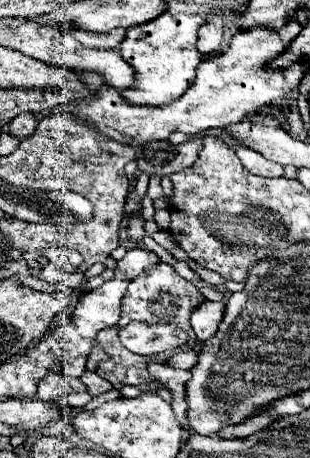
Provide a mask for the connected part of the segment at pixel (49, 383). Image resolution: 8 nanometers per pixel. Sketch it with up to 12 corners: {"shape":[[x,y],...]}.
{"shape":[[50,373],[38,383],[38,399],[52,401],[72,389],[66,375]]}

